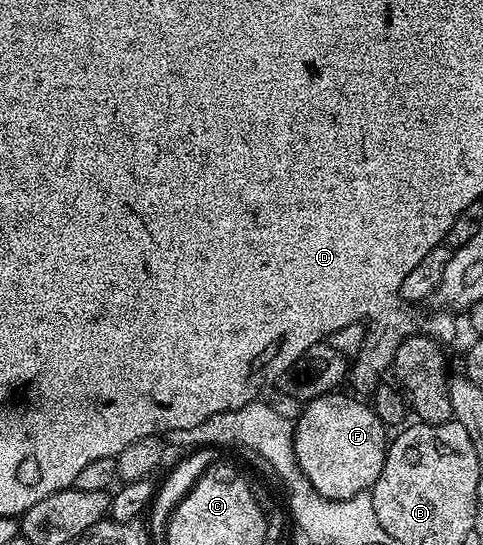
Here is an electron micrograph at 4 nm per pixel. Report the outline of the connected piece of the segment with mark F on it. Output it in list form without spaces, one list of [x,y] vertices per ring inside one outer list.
[[[332,392],[330,394],[322,394],[321,396],[317,396],[316,398],[312,398],[310,402],[308,402],[308,403],[306,403],[306,405],[304,405],[303,410],[299,414],[299,417],[294,419],[294,422],[293,422],[293,425],[295,427],[295,455],[297,456],[297,464],[299,465],[299,471],[301,471],[301,473],[303,473],[306,476],[306,478],[309,480],[309,484],[313,484],[313,488],[321,496],[325,496],[326,498],[332,498],[333,500],[337,500],[338,502],[346,502],[348,500],[358,499],[360,497],[360,495],[362,495],[362,494],[359,494],[362,492],[362,490],[363,490],[363,493],[370,491],[371,487],[374,486],[375,481],[381,476],[381,468],[385,464],[385,456],[387,455],[387,448],[389,445],[388,427],[384,426],[383,421],[381,421],[381,419],[379,419],[377,417],[377,415],[375,414],[374,408],[372,408],[371,405],[369,405],[366,401],[364,401],[364,399],[362,397],[353,396],[355,398],[350,398],[349,395],[343,394],[343,393],[344,392]]]

